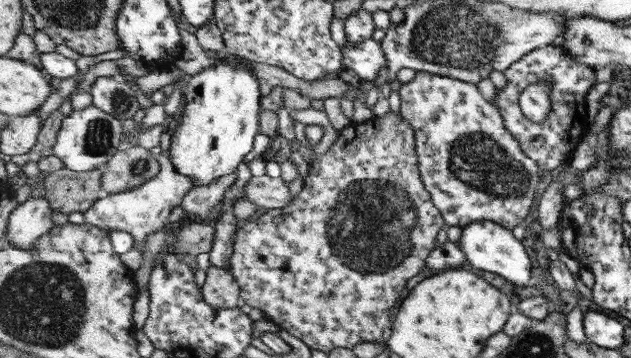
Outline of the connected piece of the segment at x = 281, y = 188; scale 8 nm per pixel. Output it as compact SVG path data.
M265 174L251 176L243 192L243 198L256 204L262 211L288 206L296 198L281 177L272 178Z

